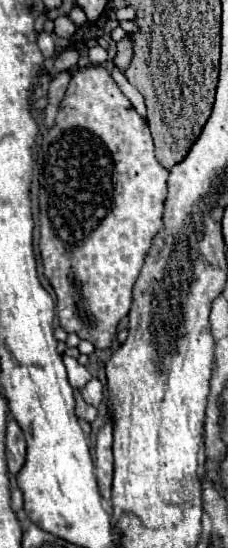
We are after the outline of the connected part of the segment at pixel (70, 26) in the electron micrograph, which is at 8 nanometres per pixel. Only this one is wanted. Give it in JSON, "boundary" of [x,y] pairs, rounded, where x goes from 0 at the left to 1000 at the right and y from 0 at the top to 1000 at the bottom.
{"boundary":[[[254,31],[254,35],[237,38],[237,46],[246,46],[237,60],[246,60],[254,68],[316,71],[316,68],[333,64],[333,46],[325,46],[325,42],[316,42],[298,31]]]}

